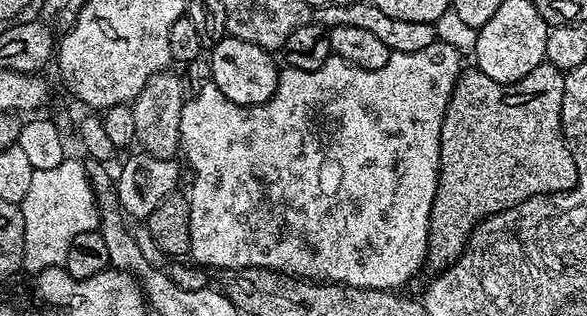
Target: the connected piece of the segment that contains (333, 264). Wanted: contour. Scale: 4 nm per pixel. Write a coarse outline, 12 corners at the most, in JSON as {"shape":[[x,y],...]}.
{"shape":[[463,54],[184,103],[193,264],[401,290]]}

